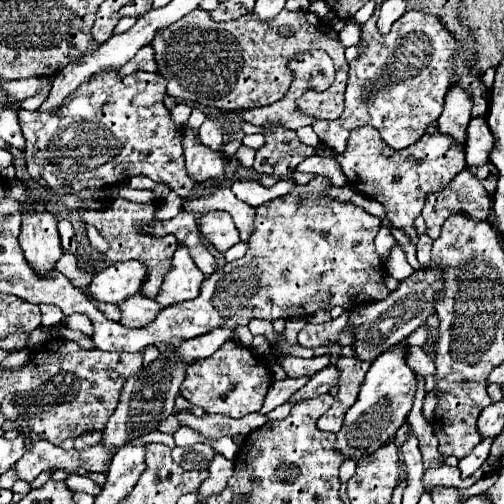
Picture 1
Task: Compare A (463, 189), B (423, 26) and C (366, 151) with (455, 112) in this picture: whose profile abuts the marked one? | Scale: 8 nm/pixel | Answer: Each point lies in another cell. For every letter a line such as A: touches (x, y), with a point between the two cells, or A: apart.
A: apart
B: touches (443, 104)
C: touches (450, 138)

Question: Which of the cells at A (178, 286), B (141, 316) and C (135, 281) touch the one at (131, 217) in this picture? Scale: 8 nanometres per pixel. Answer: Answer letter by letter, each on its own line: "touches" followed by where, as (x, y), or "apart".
A: touches (167, 270)
B: touches (147, 296)
C: touches (139, 261)

